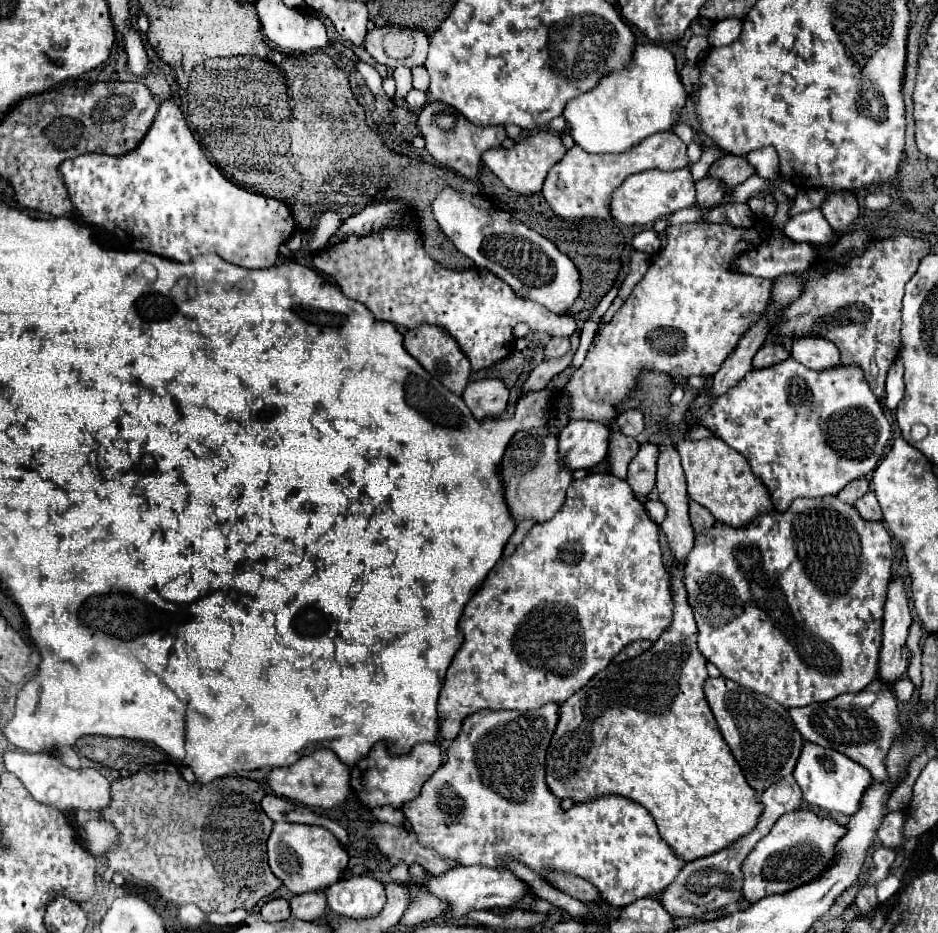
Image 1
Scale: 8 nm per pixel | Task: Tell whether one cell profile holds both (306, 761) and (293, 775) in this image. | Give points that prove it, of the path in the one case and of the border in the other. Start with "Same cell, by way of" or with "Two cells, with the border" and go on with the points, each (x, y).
Same cell, by way of (301, 771)

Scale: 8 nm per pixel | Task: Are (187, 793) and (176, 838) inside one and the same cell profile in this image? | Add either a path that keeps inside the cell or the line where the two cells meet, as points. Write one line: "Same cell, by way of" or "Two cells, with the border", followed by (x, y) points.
Same cell, by way of (185, 816)

